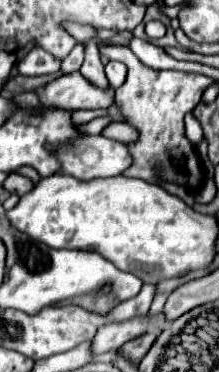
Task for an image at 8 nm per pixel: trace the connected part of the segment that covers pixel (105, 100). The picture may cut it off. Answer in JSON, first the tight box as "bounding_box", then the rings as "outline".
{"bounding_box":[37,72,115,110],"outline":[[[73,72],[37,88],[37,94],[45,106],[59,106],[65,110],[95,110],[109,108],[113,104],[115,90],[101,90],[79,72]]]}

